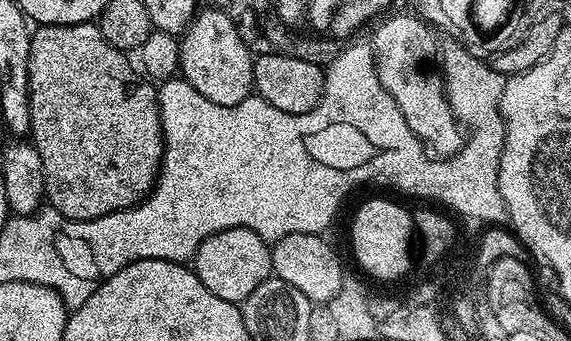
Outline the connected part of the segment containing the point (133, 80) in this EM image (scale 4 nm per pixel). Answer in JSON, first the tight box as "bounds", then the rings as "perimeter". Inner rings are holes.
{"bounds":[28,24,165,221],"perimeter":[[[100,24],[37,25],[29,42],[31,123],[28,132],[31,144],[42,157],[44,196],[48,204],[67,221],[90,221],[144,201],[157,184],[165,154],[157,89],[133,70],[122,50],[107,43]]]}

